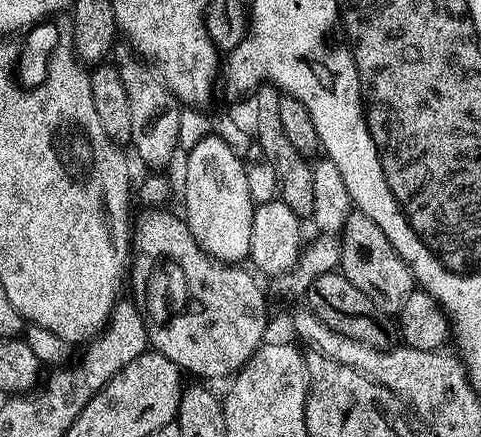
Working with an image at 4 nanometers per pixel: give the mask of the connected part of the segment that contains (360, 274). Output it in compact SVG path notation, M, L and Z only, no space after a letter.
M352 211L345 219L338 269L346 279L350 279L350 283L354 283L354 287L358 287L358 291L362 291L362 295L369 297L389 315L399 314L400 305L414 288L412 269L400 258L398 251L394 251L390 239L386 239L379 227L359 211Z

